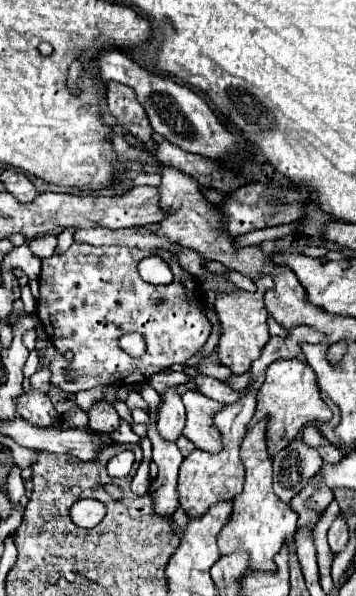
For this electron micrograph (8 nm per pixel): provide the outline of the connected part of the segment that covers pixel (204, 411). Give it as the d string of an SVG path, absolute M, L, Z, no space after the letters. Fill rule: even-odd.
M188 390L184 392L186 406L186 426L184 436L194 442L196 448L204 448L206 452L220 452L222 437L212 428L212 412L220 408L220 402L206 398L200 392Z

